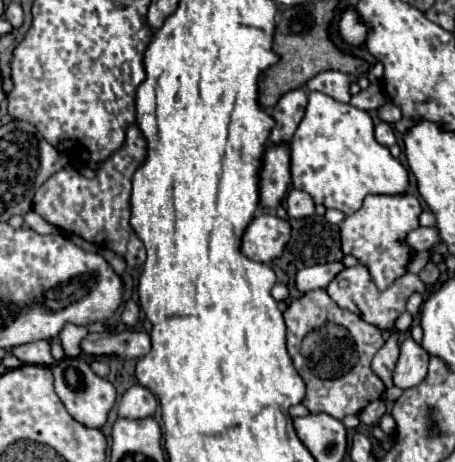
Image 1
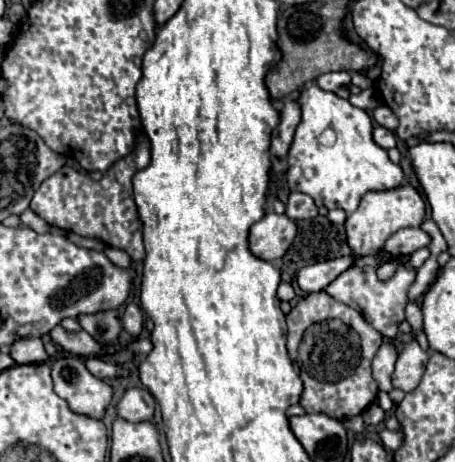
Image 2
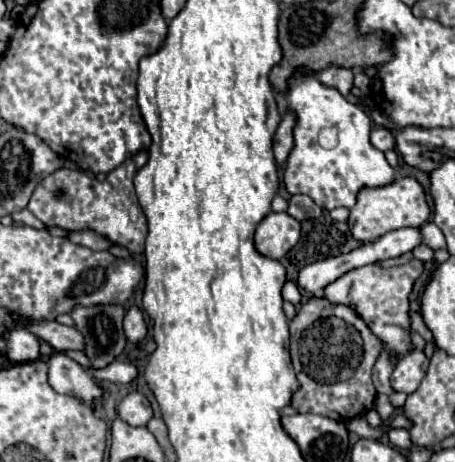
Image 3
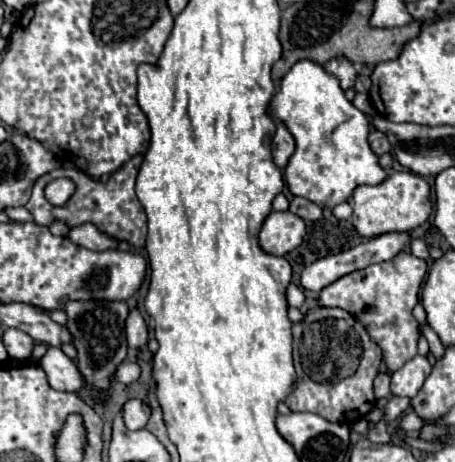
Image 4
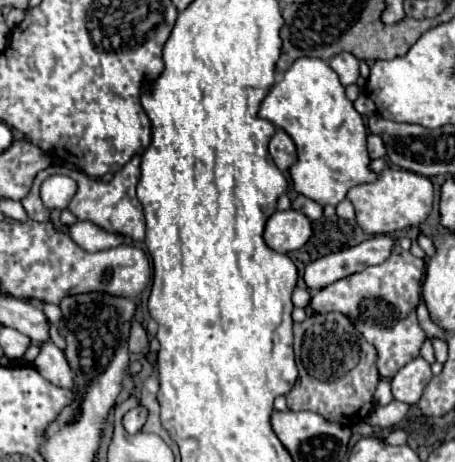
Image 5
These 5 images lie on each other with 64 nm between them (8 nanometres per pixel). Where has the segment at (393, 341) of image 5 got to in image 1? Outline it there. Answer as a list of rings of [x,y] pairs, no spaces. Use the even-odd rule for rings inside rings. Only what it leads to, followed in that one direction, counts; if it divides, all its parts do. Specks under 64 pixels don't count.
[[[356,266],[356,268],[344,268],[330,284],[328,284],[328,294],[330,298],[340,304],[342,308],[348,308],[352,312],[360,312],[362,314],[362,320],[366,320],[368,324],[374,324],[376,328],[380,330],[392,330],[394,328],[394,322],[396,318],[404,312],[406,308],[406,300],[410,294],[418,292],[418,290],[428,290],[428,286],[416,276],[416,274],[410,274],[406,272],[404,276],[396,278],[392,286],[388,286],[386,290],[378,290],[376,284],[372,282],[372,276],[368,272],[366,266]]]

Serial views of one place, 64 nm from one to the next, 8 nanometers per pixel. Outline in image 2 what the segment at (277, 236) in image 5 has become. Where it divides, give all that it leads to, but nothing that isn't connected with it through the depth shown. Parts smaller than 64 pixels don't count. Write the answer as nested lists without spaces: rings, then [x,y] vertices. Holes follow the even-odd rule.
[[[266,214],[250,230],[250,250],[262,260],[282,258],[296,238],[296,224],[286,214]]]

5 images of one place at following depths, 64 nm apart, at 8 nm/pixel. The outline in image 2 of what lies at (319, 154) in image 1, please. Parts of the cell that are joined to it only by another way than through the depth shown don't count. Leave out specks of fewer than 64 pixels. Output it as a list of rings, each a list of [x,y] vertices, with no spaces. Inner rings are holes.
[[[316,84],[308,86],[306,90],[300,90],[296,102],[300,104],[302,120],[296,128],[294,142],[292,142],[290,152],[288,152],[288,172],[286,172],[286,182],[288,182],[288,188],[292,192],[304,192],[304,194],[312,196],[316,204],[322,204],[328,210],[342,208],[344,212],[350,214],[358,208],[360,198],[366,192],[370,192],[370,190],[390,190],[390,188],[396,188],[404,182],[402,168],[392,164],[386,150],[376,146],[376,142],[372,140],[372,118],[362,108],[352,106],[348,100],[338,98],[334,92],[324,92]],[[326,128],[332,128],[336,132],[336,144],[334,146],[324,146],[318,140],[318,136]]]

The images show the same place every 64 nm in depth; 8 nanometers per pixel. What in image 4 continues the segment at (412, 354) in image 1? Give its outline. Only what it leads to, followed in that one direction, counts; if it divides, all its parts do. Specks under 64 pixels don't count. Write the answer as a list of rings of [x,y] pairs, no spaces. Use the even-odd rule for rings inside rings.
[[[414,356],[398,372],[392,374],[392,394],[414,398],[420,392],[424,380],[428,378],[430,370],[432,370],[432,366],[430,366],[428,358]]]

